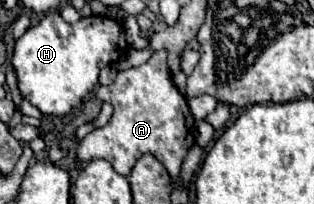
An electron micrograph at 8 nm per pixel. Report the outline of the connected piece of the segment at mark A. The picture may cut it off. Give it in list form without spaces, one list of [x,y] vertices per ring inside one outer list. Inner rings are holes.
[[[153,52],[153,56],[143,66],[119,72],[117,80],[111,86],[101,86],[95,94],[101,100],[109,100],[115,110],[107,126],[93,130],[79,142],[77,160],[91,162],[95,158],[103,158],[111,162],[115,172],[121,172],[121,176],[129,176],[139,156],[151,154],[165,166],[173,186],[177,188],[181,164],[187,150],[195,144],[197,128],[185,96],[173,84],[167,66],[167,52]]]

